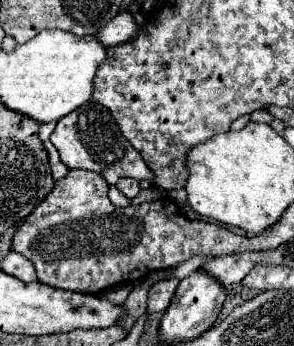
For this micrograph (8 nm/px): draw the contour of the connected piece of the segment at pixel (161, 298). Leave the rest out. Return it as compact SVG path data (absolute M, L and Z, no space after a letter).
M177 279L157 281L147 293L147 313L163 313L173 299L177 283Z

